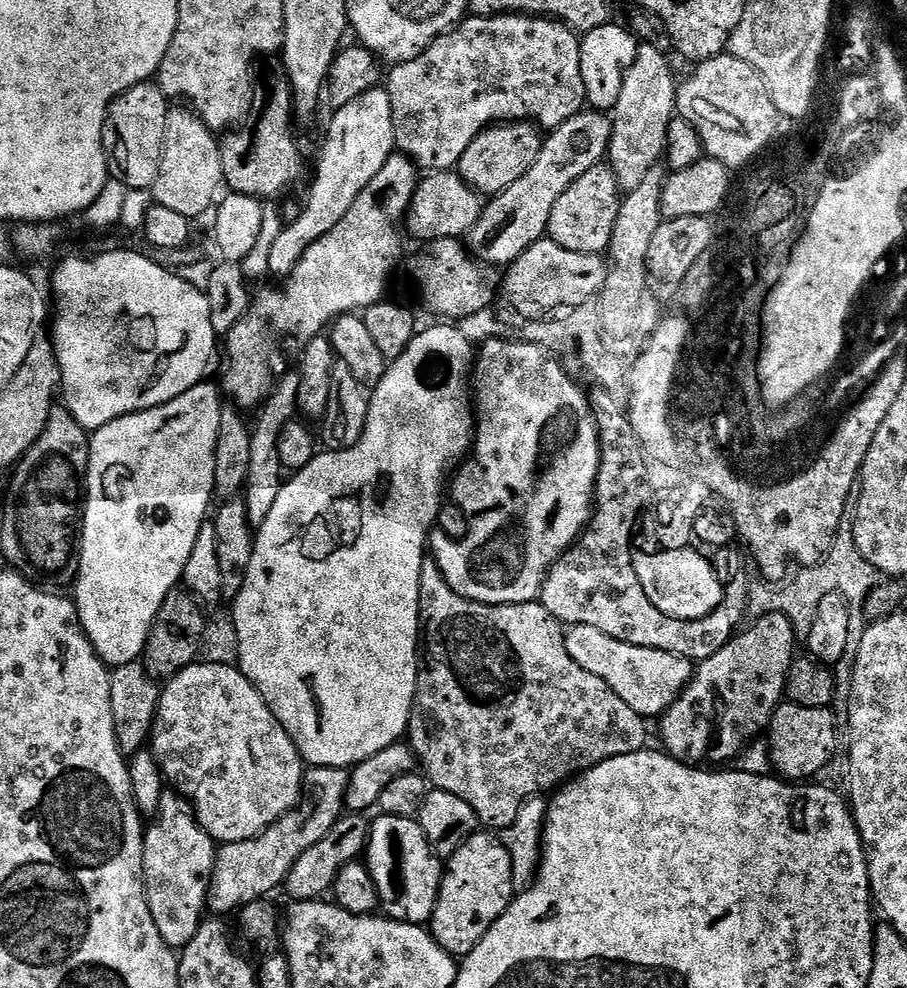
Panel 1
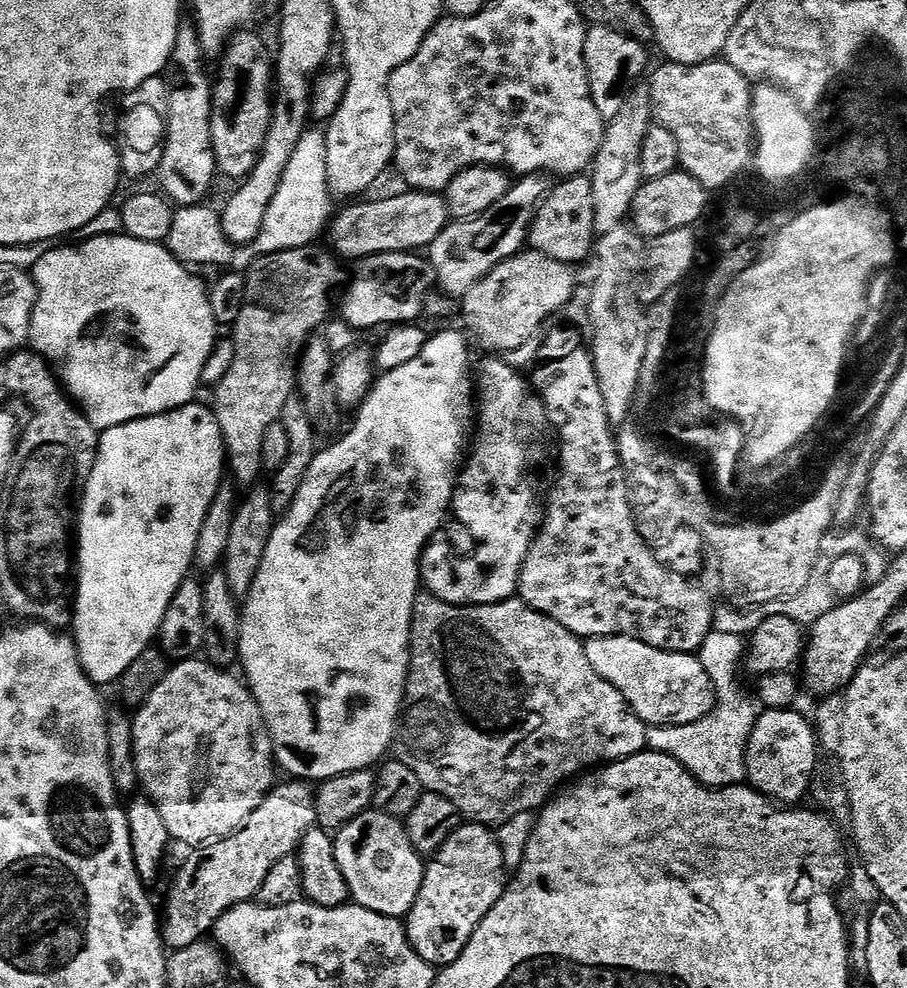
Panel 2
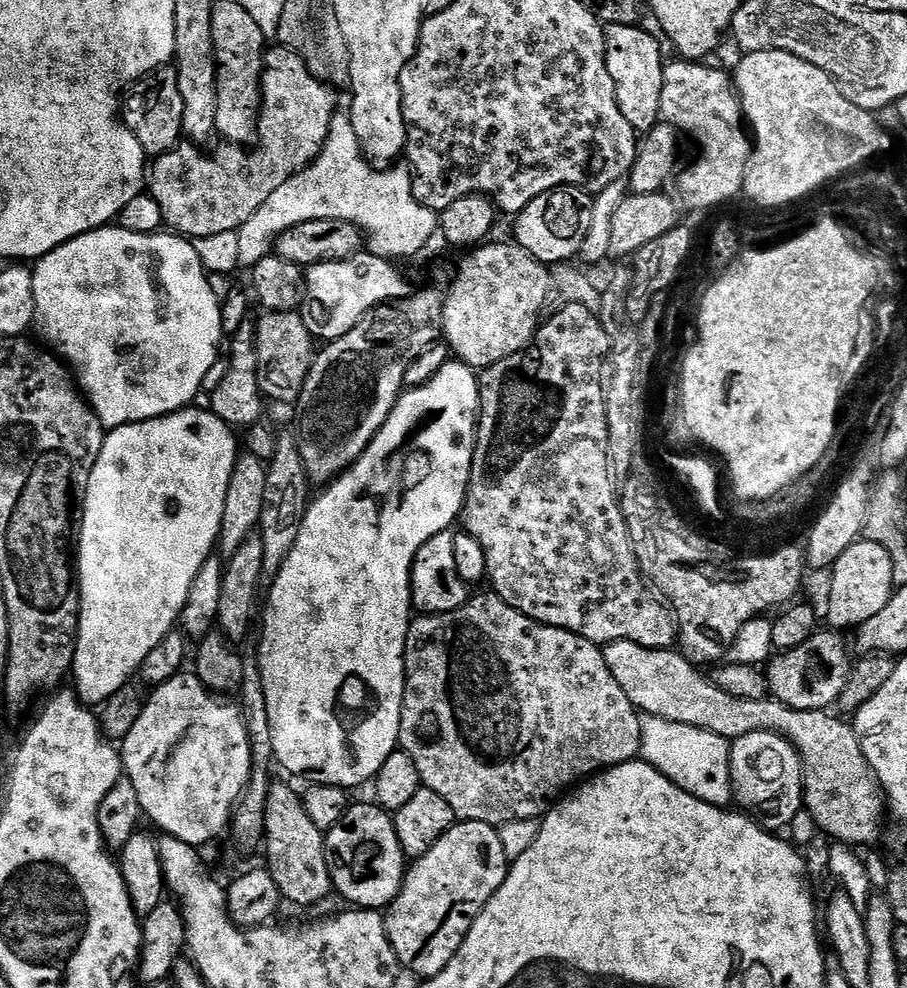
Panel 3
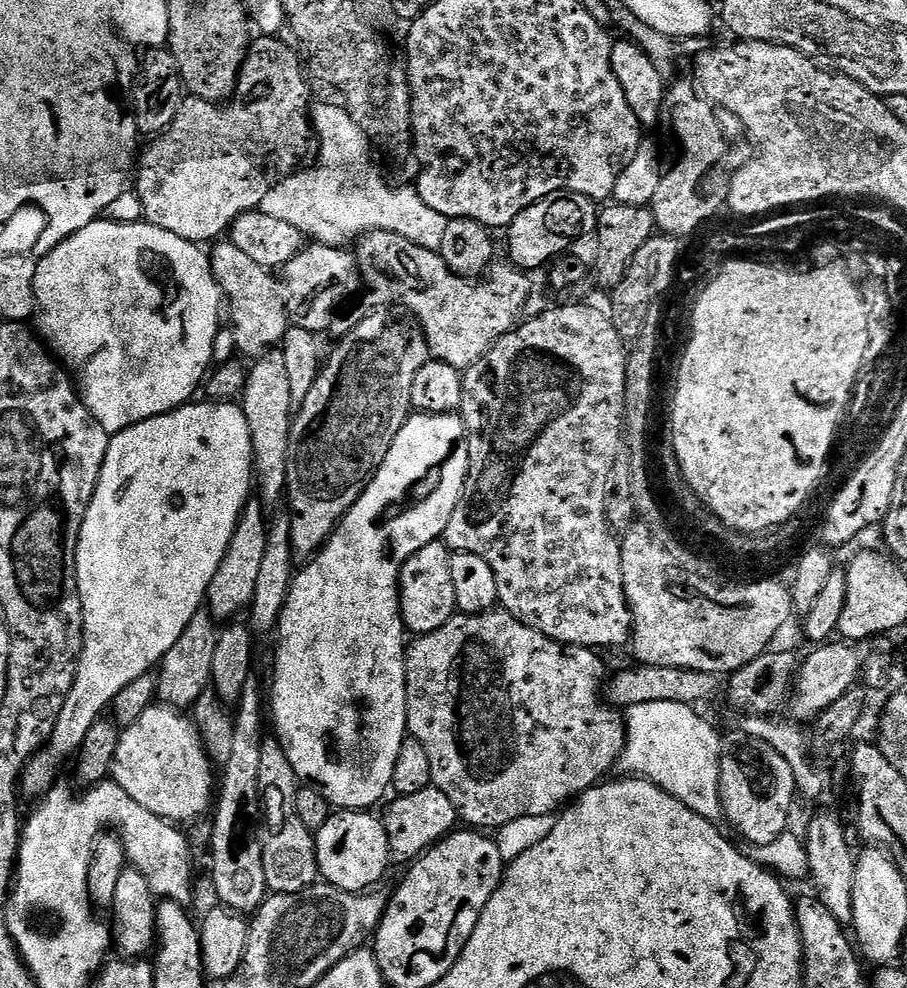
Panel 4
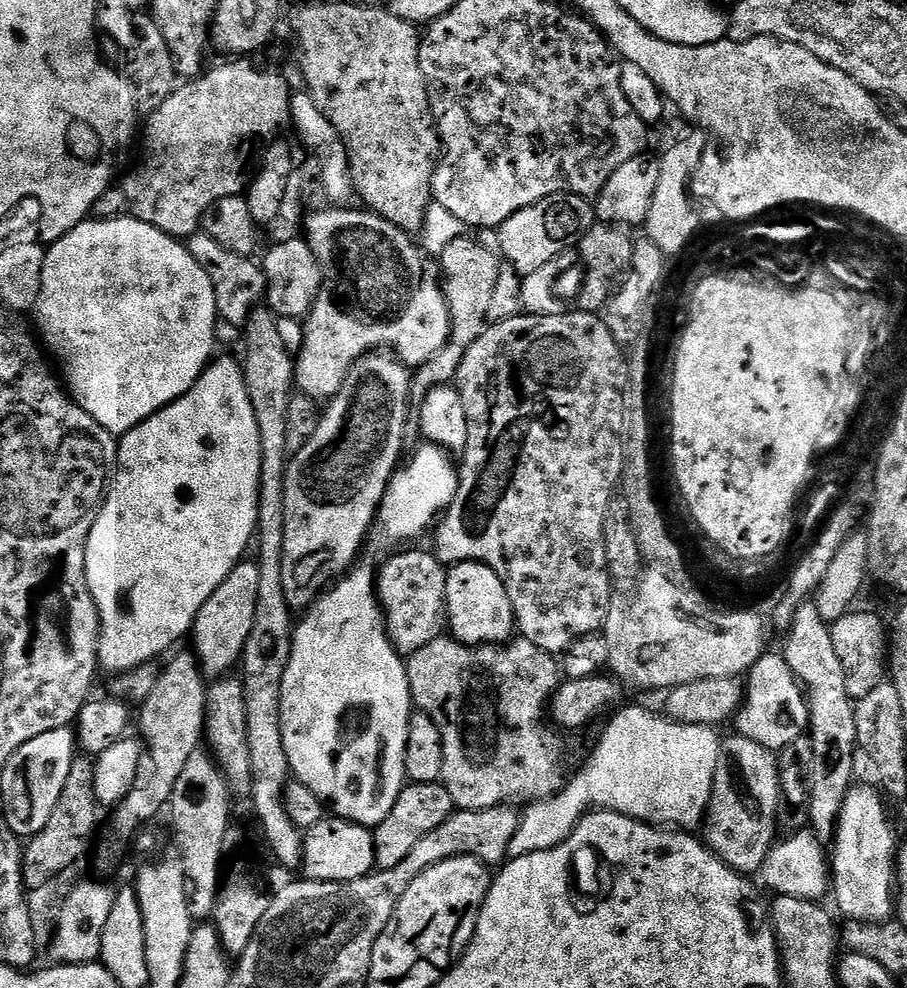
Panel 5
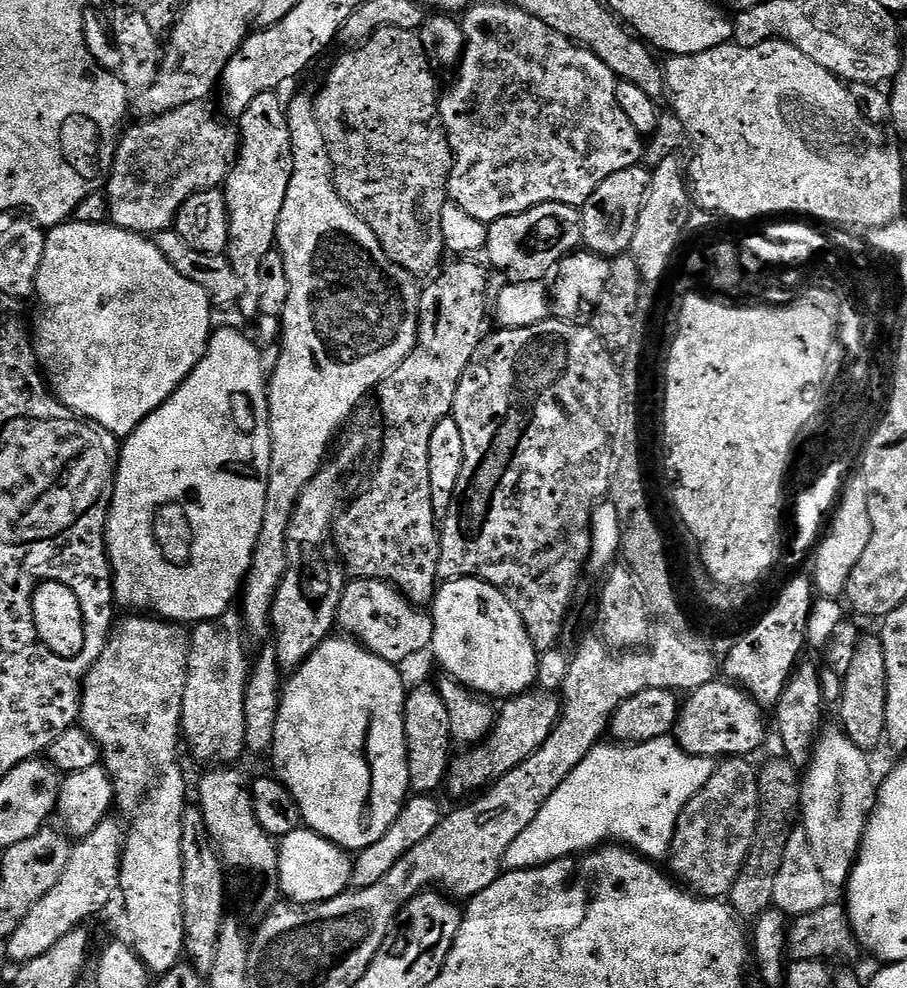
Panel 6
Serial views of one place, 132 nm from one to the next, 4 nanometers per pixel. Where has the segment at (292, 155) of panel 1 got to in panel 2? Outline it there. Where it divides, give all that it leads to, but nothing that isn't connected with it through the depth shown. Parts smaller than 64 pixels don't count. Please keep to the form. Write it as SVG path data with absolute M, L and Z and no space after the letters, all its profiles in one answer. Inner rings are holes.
M241 30L229 40L222 56L224 65L220 68L220 80L218 76L212 94L215 111L210 130L216 166L221 177L229 176L235 182L243 181L255 170L272 122L274 60L271 55L268 57L263 38L252 31Z

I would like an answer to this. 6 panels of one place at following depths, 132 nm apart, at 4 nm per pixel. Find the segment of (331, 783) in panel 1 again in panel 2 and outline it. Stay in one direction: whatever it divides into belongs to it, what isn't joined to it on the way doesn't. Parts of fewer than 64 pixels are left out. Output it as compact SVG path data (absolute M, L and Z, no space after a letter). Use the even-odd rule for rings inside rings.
M295 778L273 787L250 818L230 836L197 847L172 880L168 905L162 908L162 935L169 949L194 946L215 929L218 918L234 906L255 901L266 874L299 849L304 835L316 823L316 798L311 783Z

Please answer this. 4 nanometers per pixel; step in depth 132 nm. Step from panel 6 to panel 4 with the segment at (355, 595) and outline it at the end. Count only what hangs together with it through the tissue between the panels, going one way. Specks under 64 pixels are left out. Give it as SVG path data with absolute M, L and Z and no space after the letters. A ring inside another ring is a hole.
M437 542L422 546L404 563L400 571L400 616L405 629L413 637L425 636L438 626L446 626L450 618L457 615L456 595L454 594L454 574L450 570L453 553L447 544Z

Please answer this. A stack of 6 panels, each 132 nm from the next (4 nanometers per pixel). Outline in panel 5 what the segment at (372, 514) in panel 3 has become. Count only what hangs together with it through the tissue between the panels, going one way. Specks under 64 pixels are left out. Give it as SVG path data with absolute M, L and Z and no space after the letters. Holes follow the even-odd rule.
M421 443L421 448L407 457L406 463L388 484L384 501L374 525L374 540L384 548L404 546L407 540L416 540L424 531L431 529L454 502L454 494L460 485L457 465L443 448L432 443ZM405 467L405 468L404 468ZM395 544L400 544L396 545ZM363 562L357 563L347 576L336 581L331 588L321 595L320 599L312 603L312 607L299 617L292 634L292 649L290 650L290 662L286 666L286 674L282 674L282 742L286 746L286 758L288 759L289 773L294 777L295 783L302 786L310 786L314 794L329 809L332 808L337 817L349 820L352 824L361 824L369 830L375 830L394 810L394 802L398 802L398 794L404 789L406 777L404 775L404 763L406 762L406 738L408 727L414 715L414 705L410 694L410 682L408 670L392 640L388 636L388 622L384 618L384 609L380 607L376 599L376 573L375 567L371 568Z

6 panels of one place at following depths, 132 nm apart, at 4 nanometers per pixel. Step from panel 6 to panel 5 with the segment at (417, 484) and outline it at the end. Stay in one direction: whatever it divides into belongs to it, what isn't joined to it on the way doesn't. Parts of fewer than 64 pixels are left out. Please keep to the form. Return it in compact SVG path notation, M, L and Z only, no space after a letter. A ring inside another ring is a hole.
M467 235L458 237L438 256L438 272L442 277L444 298L448 301L448 312L452 315L452 333L448 336L448 345L433 360L428 360L415 369L412 377L413 397L423 398L432 388L455 381L456 371L460 369L466 350L470 350L472 343L489 327L488 311L496 300L501 261L493 249L492 253L486 245L468 239Z

